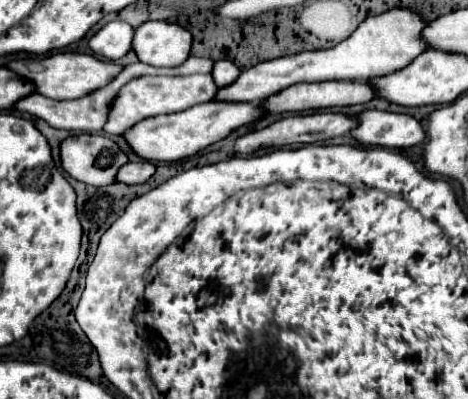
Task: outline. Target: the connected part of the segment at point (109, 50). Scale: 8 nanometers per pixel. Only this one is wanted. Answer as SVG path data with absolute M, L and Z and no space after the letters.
M112 21L112 23L106 23L100 31L96 31L88 39L88 47L92 49L92 53L106 57L110 61L116 61L130 51L132 35L134 35L134 29L128 23Z

